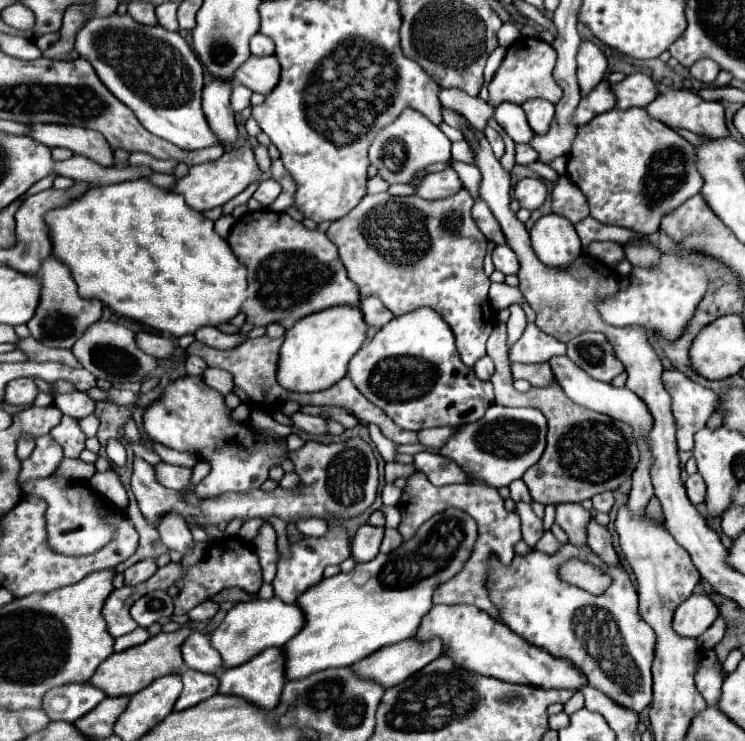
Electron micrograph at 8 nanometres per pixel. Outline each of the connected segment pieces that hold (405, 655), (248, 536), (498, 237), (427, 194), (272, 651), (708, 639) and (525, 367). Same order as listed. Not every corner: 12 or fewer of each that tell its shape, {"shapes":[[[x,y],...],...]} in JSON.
{"shapes":[[[439,638],[383,646],[351,668],[397,686],[443,654]],[[247,520],[239,530],[243,542],[251,542],[263,520]],[[485,200],[473,204],[473,220],[489,240],[505,244],[505,236]],[[457,172],[427,174],[417,186],[417,196],[441,200],[463,190]],[[277,646],[255,660],[225,668],[221,694],[259,708],[279,704],[285,652]],[[719,616],[695,642],[713,648],[725,634],[725,620]],[[511,364],[515,380],[529,380],[535,388],[555,384],[545,364]]]}

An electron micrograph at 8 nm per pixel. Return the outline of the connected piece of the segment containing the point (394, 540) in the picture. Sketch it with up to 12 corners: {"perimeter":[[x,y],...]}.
{"perimeter":[[385,528],[381,552],[389,554],[403,538],[395,528]]}

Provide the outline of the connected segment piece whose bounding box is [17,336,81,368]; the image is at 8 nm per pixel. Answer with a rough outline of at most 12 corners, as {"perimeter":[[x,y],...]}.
{"perimeter":[[27,336],[17,342],[33,362],[61,362],[81,368],[71,350],[49,348]]}

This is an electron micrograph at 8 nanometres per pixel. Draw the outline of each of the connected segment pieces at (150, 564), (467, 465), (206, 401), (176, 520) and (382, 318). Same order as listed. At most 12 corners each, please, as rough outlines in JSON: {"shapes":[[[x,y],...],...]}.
{"shapes":[[[153,558],[125,570],[125,586],[137,586],[153,576]],[[493,404],[439,452],[501,488],[541,458],[537,408]],[[203,378],[147,406],[151,440],[211,464],[201,498],[257,490],[285,444],[233,422]],[[177,514],[157,526],[163,544],[179,554],[193,550],[193,536]],[[379,298],[361,300],[365,322],[383,328],[393,314]]]}

